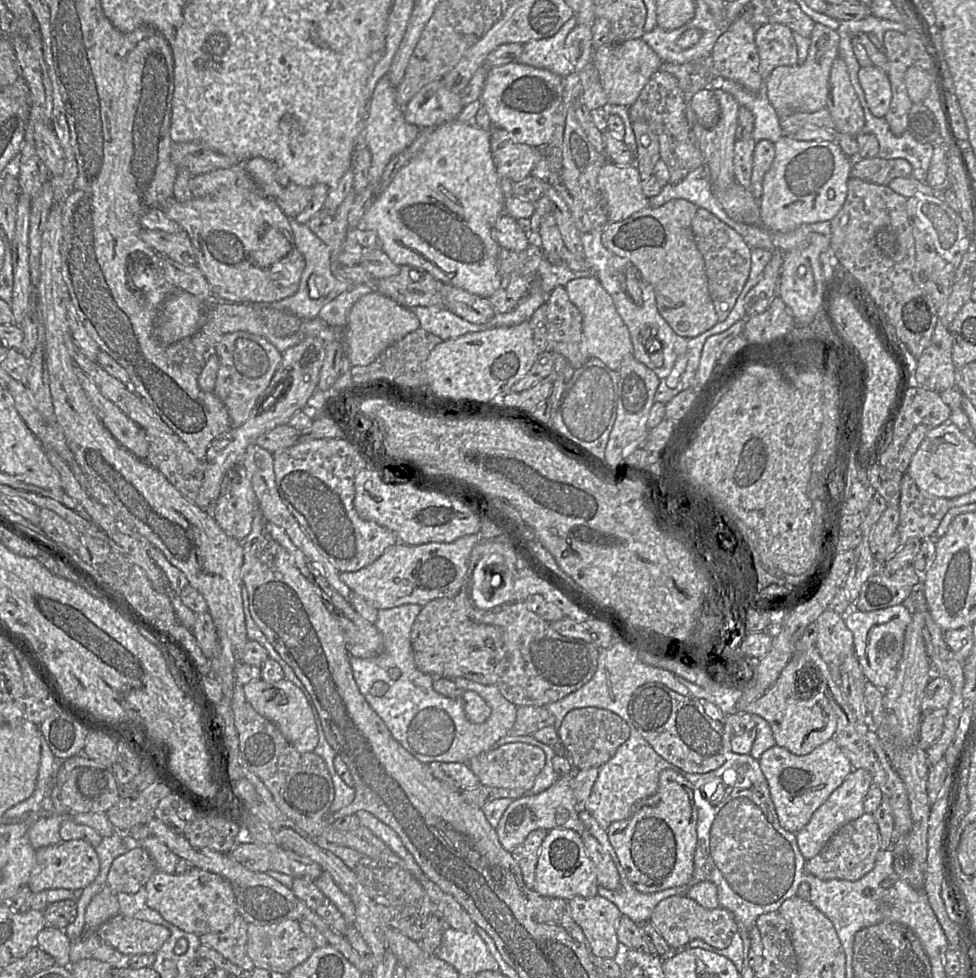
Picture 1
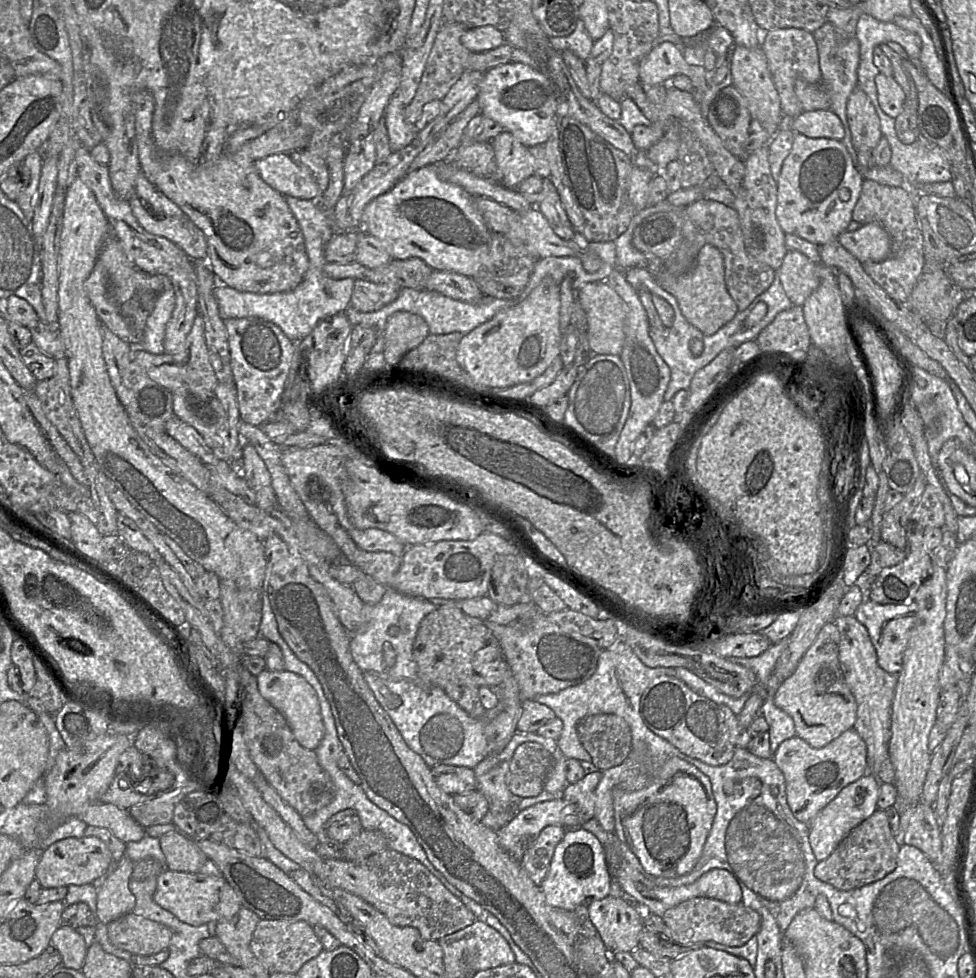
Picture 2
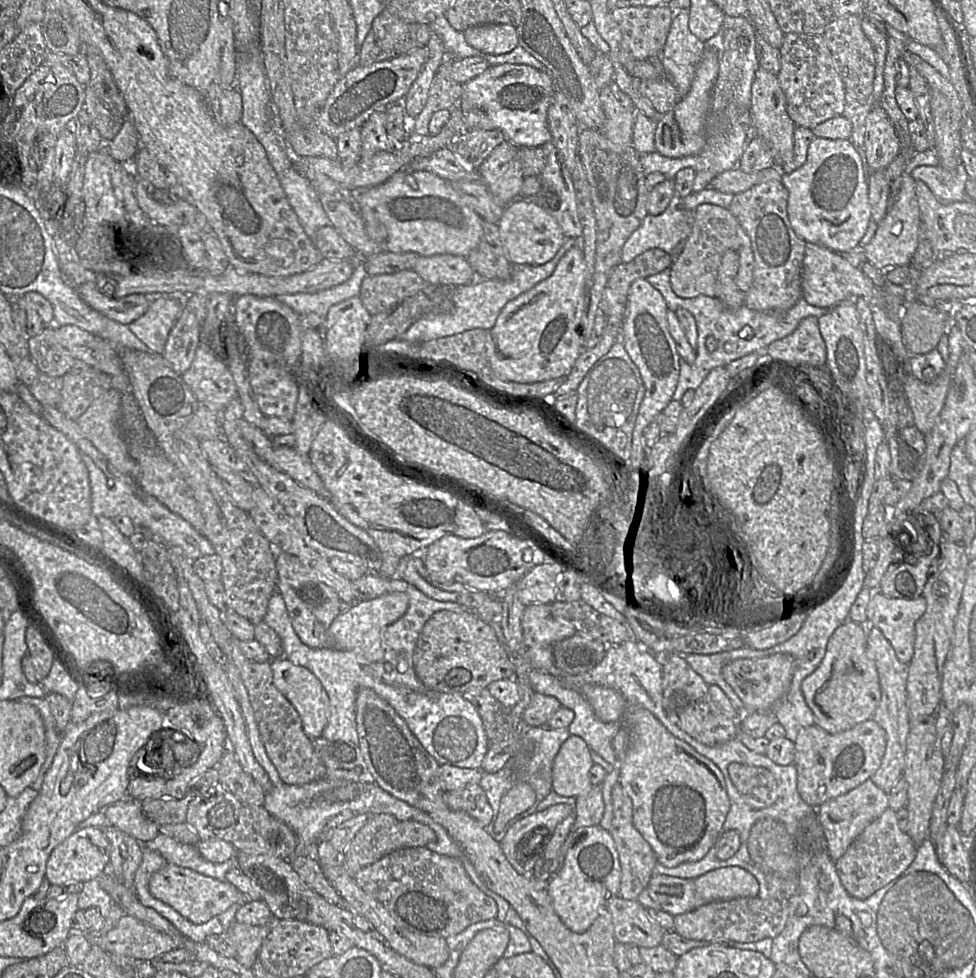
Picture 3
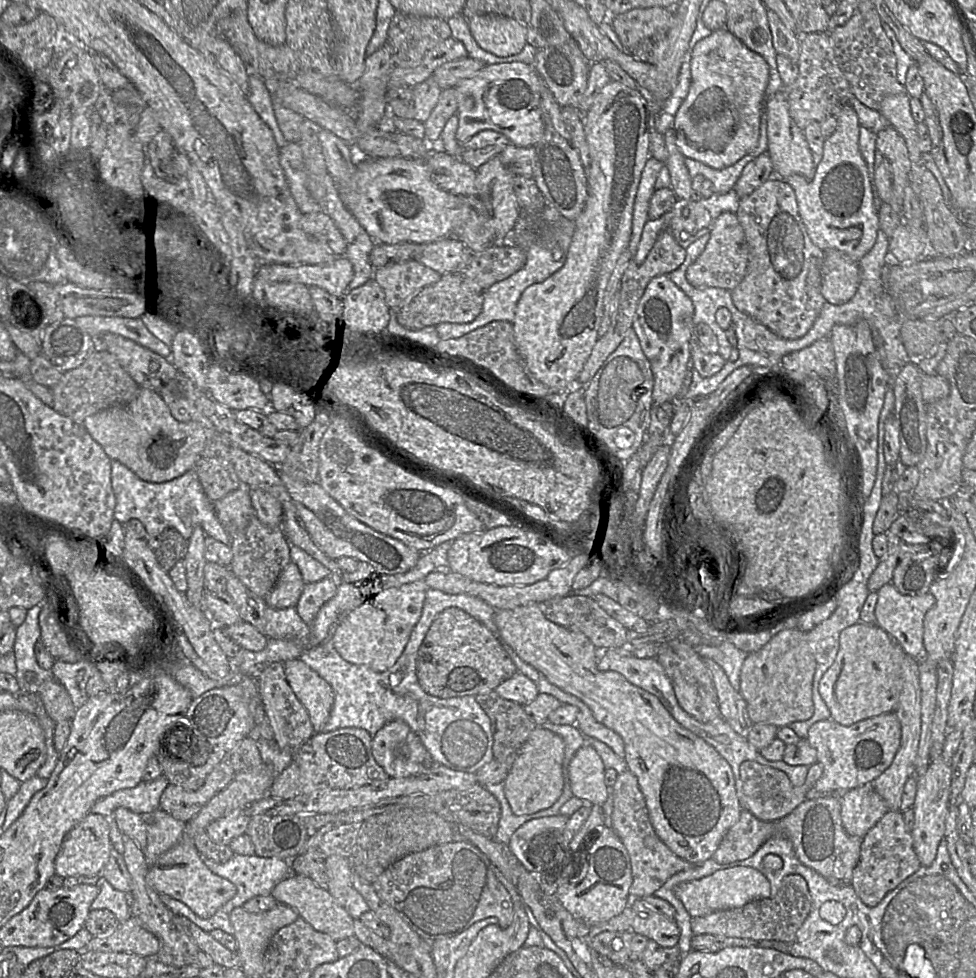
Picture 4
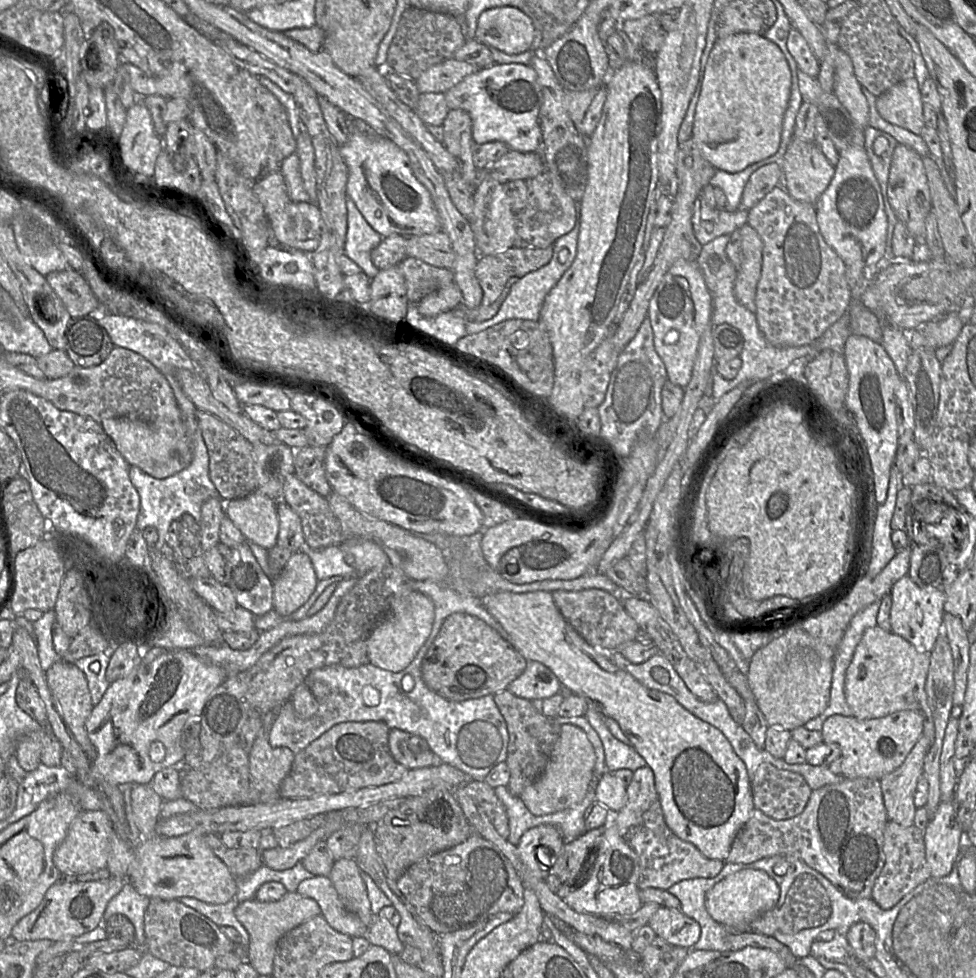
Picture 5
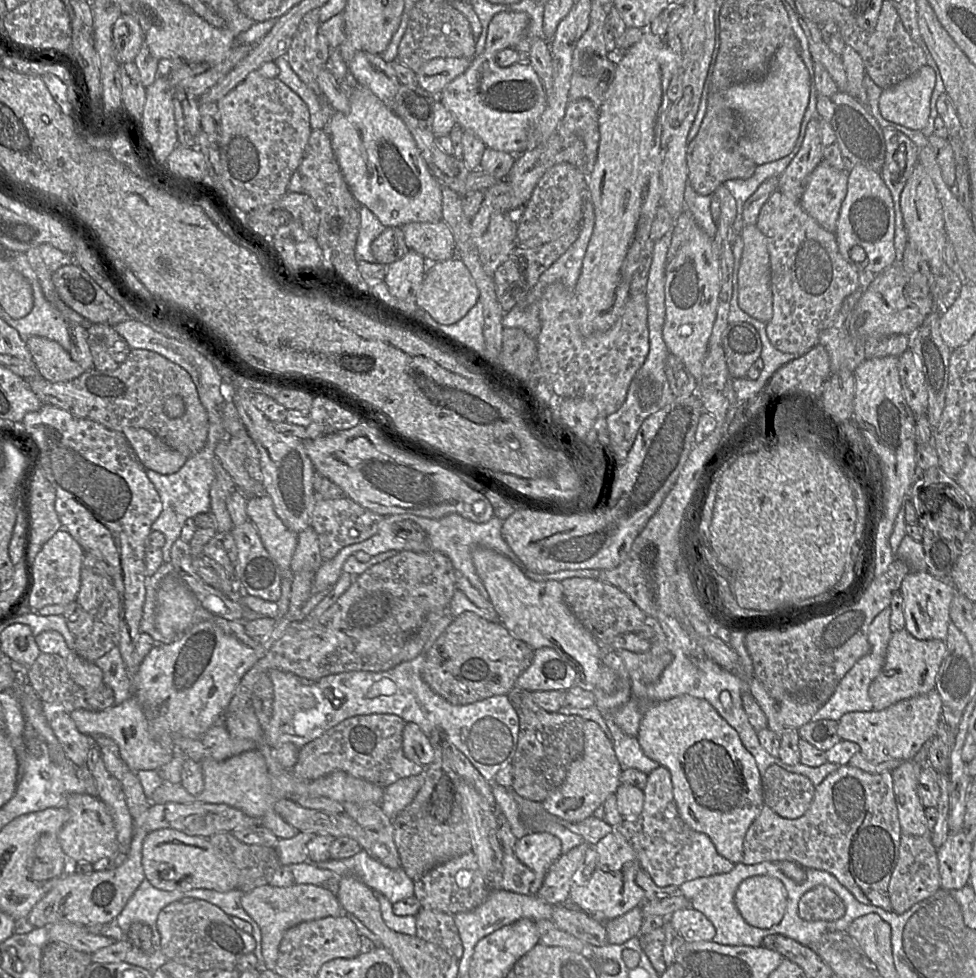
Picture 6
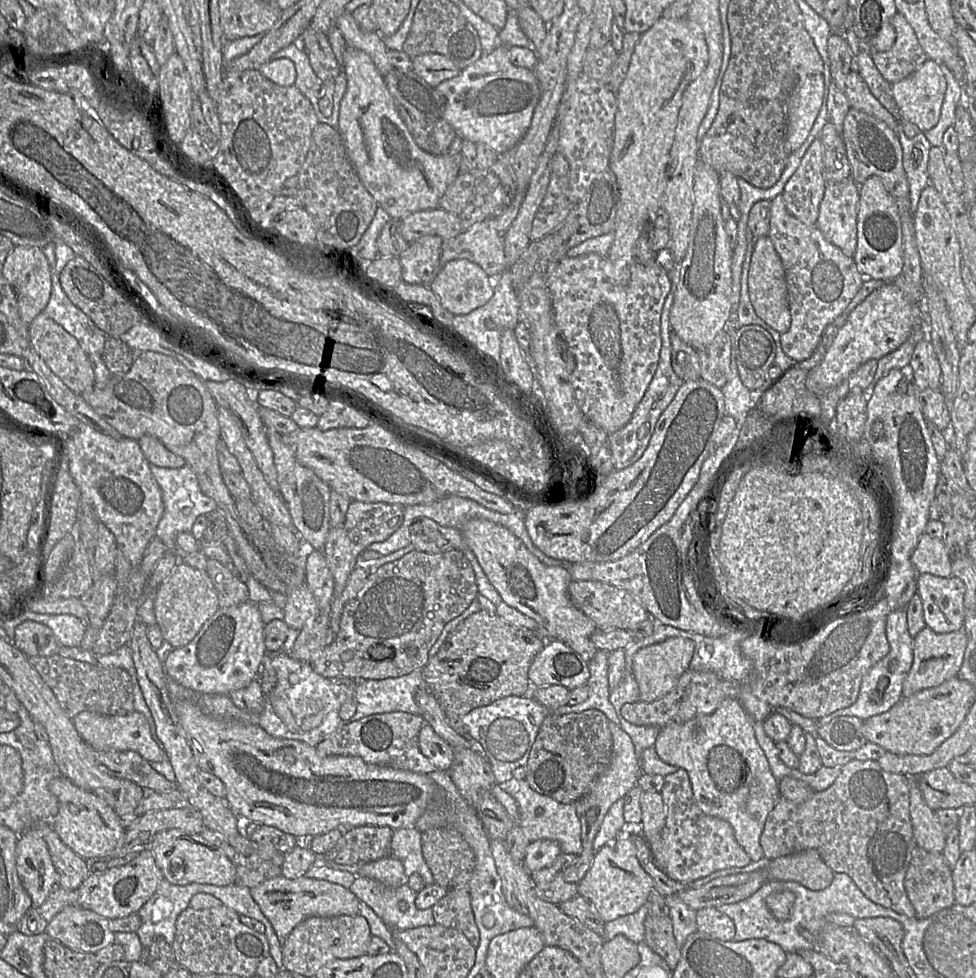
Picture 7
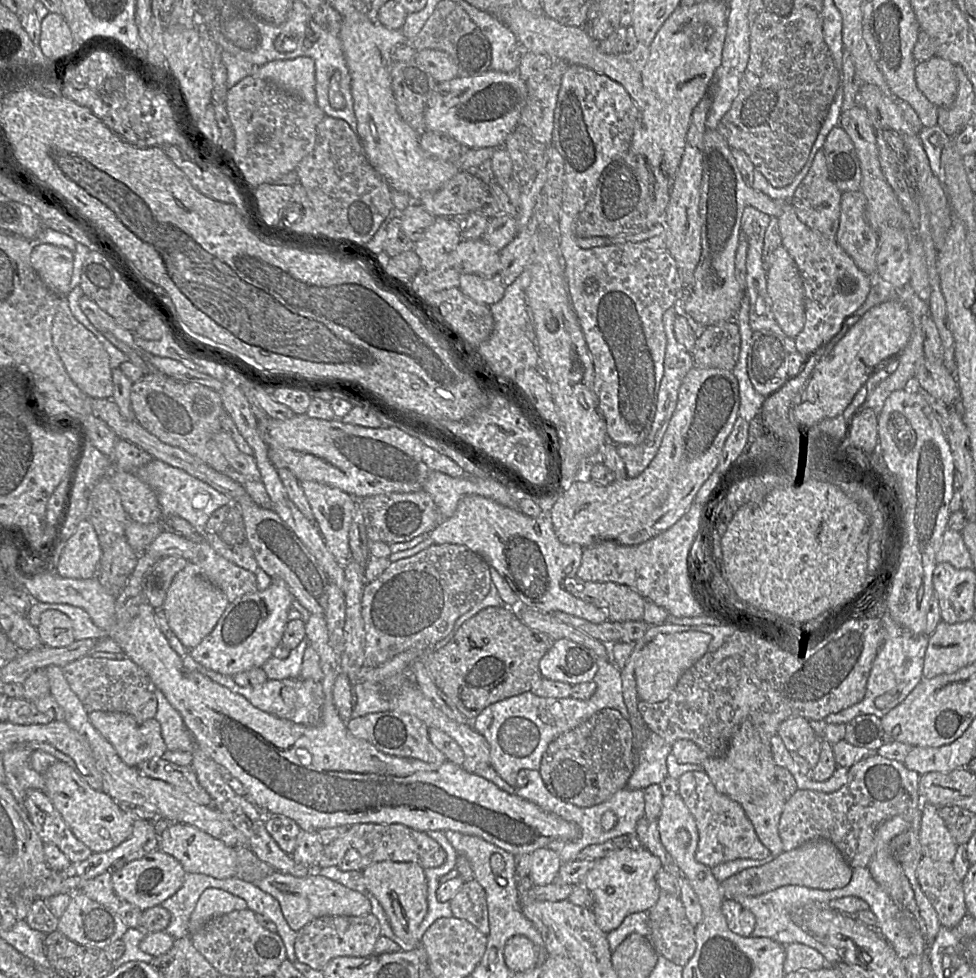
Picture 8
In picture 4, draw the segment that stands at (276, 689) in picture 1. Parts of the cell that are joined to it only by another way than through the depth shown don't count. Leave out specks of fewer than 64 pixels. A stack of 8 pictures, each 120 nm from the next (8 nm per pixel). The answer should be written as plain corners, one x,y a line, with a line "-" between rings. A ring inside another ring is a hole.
300,659
284,662
285,678
306,708
314,730
320,733
333,706
331,686

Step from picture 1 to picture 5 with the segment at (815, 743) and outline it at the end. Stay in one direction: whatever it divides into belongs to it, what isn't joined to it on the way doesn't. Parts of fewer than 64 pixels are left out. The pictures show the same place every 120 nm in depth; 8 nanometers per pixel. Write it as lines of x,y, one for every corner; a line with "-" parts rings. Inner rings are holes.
878,626
868,628
863,633
846,671
845,697
852,710
852,716
860,720
866,720
881,718
901,710
922,712
925,718
923,733
929,738
931,745
935,738
935,727
925,689
929,665
929,653
918,651
907,640
893,632
885,631

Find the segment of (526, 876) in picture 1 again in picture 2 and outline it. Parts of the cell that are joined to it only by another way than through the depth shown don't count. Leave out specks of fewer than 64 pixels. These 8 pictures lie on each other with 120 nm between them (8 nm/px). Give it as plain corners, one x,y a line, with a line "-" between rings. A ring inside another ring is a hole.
562,826
545,827
523,855
520,862
523,869
540,888
548,874
555,848
563,839
566,830
567,828

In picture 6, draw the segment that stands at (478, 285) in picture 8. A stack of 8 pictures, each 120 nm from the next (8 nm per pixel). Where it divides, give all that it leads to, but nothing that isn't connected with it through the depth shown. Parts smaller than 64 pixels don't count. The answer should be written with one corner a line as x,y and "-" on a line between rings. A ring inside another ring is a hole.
458,257
439,262
428,262
424,279
416,294
416,304
430,318
444,325
454,324
461,320
479,300
479,289
468,268

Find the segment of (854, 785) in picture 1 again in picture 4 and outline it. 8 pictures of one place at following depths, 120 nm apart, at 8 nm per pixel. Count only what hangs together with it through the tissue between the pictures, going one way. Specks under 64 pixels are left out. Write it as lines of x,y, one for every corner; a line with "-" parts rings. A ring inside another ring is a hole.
871,784
841,793
839,801
846,833
858,838
863,838
889,810

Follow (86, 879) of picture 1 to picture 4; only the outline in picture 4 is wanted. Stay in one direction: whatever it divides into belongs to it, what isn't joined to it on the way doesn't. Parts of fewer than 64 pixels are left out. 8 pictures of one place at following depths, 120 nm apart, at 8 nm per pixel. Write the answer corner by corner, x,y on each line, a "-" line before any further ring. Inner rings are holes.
88,813
64,837
54,861
55,874
67,878
72,876
99,876
110,856
109,818

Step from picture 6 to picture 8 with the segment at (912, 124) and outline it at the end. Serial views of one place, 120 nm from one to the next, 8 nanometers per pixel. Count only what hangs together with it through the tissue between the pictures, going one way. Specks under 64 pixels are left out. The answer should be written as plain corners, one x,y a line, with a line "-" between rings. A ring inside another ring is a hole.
933,56
915,67
915,81
919,90
938,109
949,107
957,94
954,65

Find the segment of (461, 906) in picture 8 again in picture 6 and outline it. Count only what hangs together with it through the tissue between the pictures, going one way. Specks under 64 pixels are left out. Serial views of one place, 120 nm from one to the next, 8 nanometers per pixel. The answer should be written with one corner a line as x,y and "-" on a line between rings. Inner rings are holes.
421,909
415,917
417,937
443,946
453,958
460,959
463,947
454,916
437,910

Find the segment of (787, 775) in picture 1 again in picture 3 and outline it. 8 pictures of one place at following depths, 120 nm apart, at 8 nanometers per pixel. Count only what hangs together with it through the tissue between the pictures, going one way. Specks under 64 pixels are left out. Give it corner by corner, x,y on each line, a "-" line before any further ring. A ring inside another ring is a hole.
873,720
864,721
837,734
811,725
799,732
794,744
792,764
797,770
797,791
806,804
817,809
828,800
849,792
875,774
885,754
886,733

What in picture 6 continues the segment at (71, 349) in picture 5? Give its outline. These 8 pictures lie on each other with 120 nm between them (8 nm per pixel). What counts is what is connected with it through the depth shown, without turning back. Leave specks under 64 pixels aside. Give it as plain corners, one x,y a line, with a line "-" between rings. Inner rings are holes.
90,323
86,330
94,369
115,370
132,350
126,340
110,325

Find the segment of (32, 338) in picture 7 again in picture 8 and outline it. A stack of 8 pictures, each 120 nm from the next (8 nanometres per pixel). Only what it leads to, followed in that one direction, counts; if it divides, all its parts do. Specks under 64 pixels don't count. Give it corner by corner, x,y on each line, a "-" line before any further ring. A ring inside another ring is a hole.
66,297
61,301
52,324
53,345
71,380
93,398
110,399
113,394
110,357
97,337
71,313

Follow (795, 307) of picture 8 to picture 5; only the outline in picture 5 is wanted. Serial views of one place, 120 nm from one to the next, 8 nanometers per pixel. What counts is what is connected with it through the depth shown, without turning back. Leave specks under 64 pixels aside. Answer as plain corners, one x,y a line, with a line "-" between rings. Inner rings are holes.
748,222
740,228
740,235
743,260
737,271
734,294
744,307
755,313
755,296
763,263
763,242

